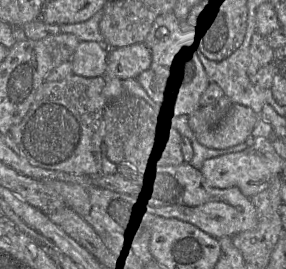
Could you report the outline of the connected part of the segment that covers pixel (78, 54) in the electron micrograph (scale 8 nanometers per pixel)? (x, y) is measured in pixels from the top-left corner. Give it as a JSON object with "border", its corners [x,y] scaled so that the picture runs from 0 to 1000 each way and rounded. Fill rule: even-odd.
{"border":[[[280,152],[252,212],[252,271],[290,286],[360,283],[374,249],[378,182],[339,152]]]}

